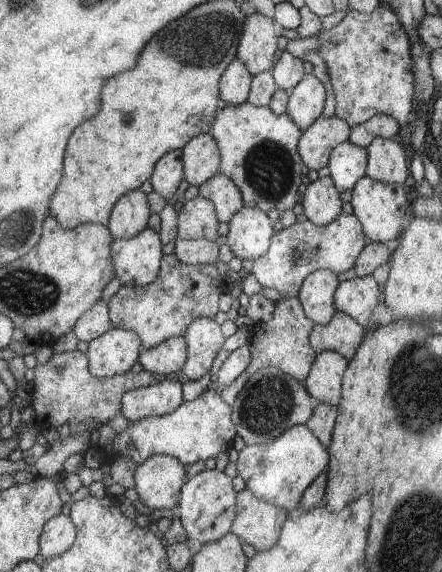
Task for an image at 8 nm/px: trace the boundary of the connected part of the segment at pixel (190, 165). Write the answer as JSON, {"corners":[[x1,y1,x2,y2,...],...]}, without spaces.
{"corners":[[211,135,196,136,182,148,187,157,187,182,199,188,206,184,221,169,221,151,218,142]]}

